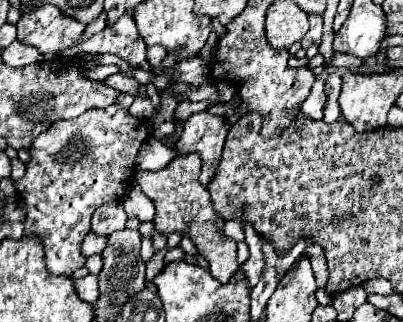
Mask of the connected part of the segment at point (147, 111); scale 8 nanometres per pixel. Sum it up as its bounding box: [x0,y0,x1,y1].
[129,94,155,120]

